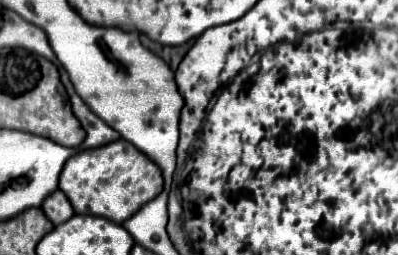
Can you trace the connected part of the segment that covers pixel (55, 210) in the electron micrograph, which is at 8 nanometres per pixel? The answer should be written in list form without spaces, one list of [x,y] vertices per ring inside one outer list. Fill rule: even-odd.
[[[57,190],[53,192],[45,202],[43,202],[43,212],[47,214],[47,218],[57,226],[57,224],[63,224],[63,220],[69,220],[75,212],[73,212],[73,206],[71,202],[67,200],[67,196]]]

